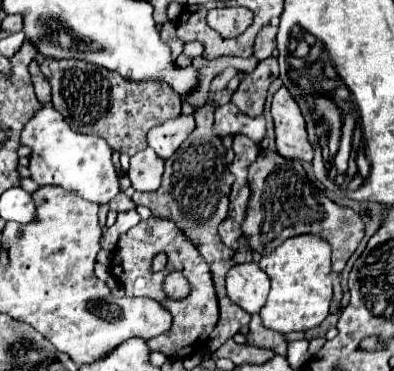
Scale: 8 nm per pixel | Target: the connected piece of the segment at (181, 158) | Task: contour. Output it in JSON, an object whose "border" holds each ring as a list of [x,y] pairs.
{"border":[[[200,108],[196,114],[196,130],[186,138],[186,142],[166,160],[166,170],[164,170],[164,180],[162,186],[156,192],[134,192],[132,200],[134,204],[148,206],[154,216],[168,218],[172,220],[184,234],[186,238],[198,248],[202,258],[208,262],[212,276],[214,276],[214,286],[220,302],[220,318],[210,334],[210,350],[216,350],[222,346],[226,340],[230,340],[234,334],[240,332],[240,328],[248,326],[250,314],[246,314],[242,308],[238,308],[226,294],[226,274],[230,266],[236,266],[232,262],[234,250],[222,244],[218,226],[220,222],[228,216],[228,196],[230,188],[234,184],[234,176],[228,170],[228,164],[224,160],[226,148],[222,146],[222,138],[214,132],[214,108]]]}

